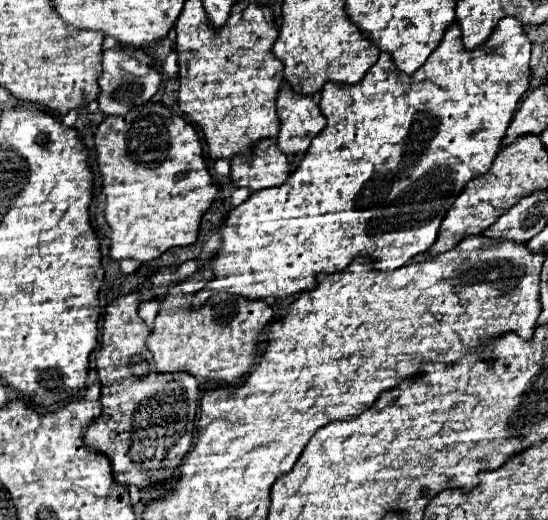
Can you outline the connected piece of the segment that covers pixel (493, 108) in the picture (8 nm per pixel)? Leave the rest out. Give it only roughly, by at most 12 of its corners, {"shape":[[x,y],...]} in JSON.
{"shape":[[504,17],[412,75],[328,81],[286,183],[220,229],[214,293],[286,299],[436,241],[528,89]]}

